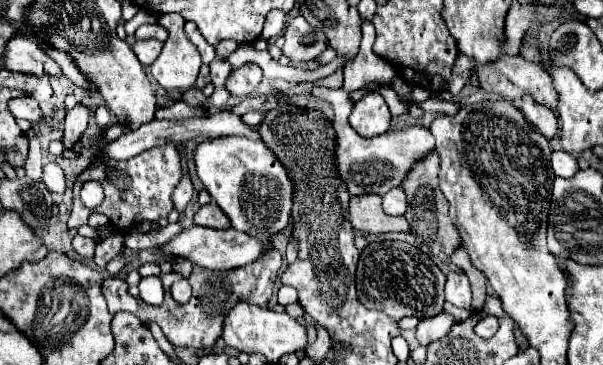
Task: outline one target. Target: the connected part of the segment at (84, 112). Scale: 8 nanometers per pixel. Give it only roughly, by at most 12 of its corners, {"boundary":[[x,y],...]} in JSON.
{"boundary":[[76,104],[66,112],[61,139],[71,150],[86,130],[90,110]]}

